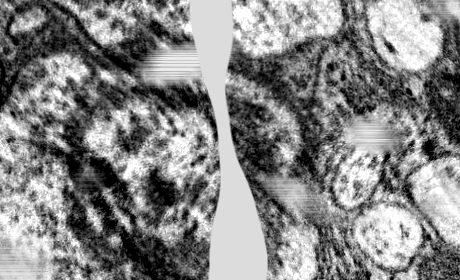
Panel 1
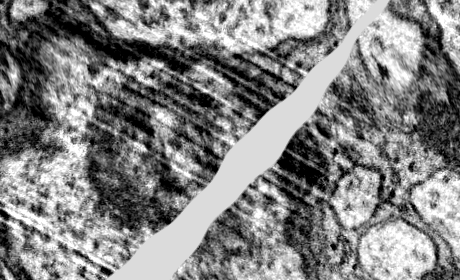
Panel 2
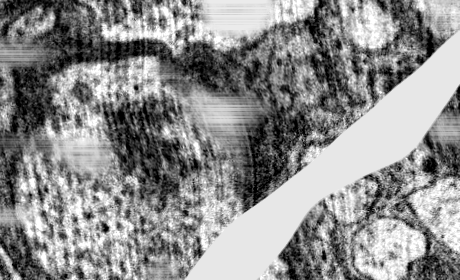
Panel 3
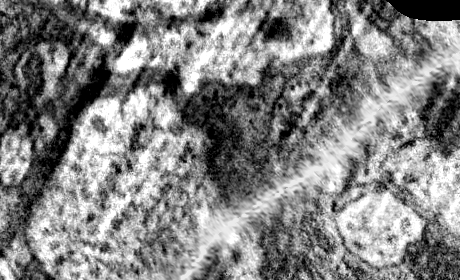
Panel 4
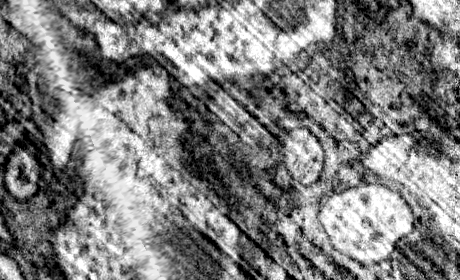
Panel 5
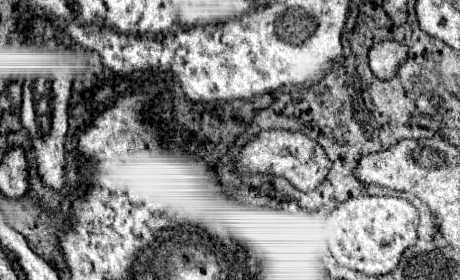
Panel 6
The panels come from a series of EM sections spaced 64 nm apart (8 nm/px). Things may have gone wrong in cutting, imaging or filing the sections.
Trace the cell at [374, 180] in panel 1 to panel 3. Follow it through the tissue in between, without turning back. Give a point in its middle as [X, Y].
[349, 198]

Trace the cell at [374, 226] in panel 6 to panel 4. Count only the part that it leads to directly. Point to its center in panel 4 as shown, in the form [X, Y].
[377, 229]

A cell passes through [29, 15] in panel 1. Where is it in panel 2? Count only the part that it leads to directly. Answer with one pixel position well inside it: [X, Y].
[28, 5]

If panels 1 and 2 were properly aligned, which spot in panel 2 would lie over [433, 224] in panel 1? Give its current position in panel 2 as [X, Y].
[447, 243]

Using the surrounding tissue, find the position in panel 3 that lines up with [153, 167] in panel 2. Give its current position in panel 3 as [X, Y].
[148, 161]

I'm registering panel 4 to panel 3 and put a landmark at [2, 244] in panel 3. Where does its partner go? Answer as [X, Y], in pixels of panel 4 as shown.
[6, 262]

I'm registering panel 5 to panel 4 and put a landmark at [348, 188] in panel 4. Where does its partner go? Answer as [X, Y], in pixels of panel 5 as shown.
[337, 184]

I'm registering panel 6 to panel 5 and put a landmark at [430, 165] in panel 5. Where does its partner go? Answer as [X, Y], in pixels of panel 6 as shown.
[436, 176]

